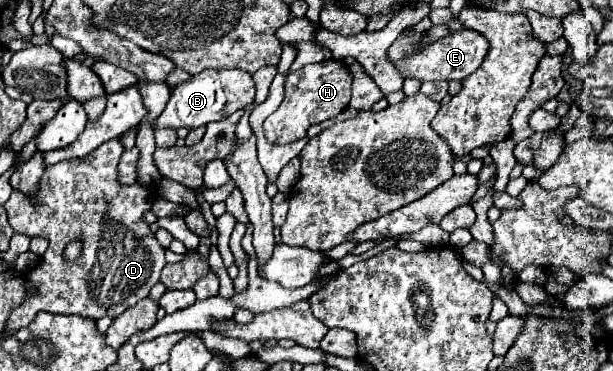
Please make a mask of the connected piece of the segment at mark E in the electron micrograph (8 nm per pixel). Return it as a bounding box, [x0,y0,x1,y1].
[387,28,489,82]

